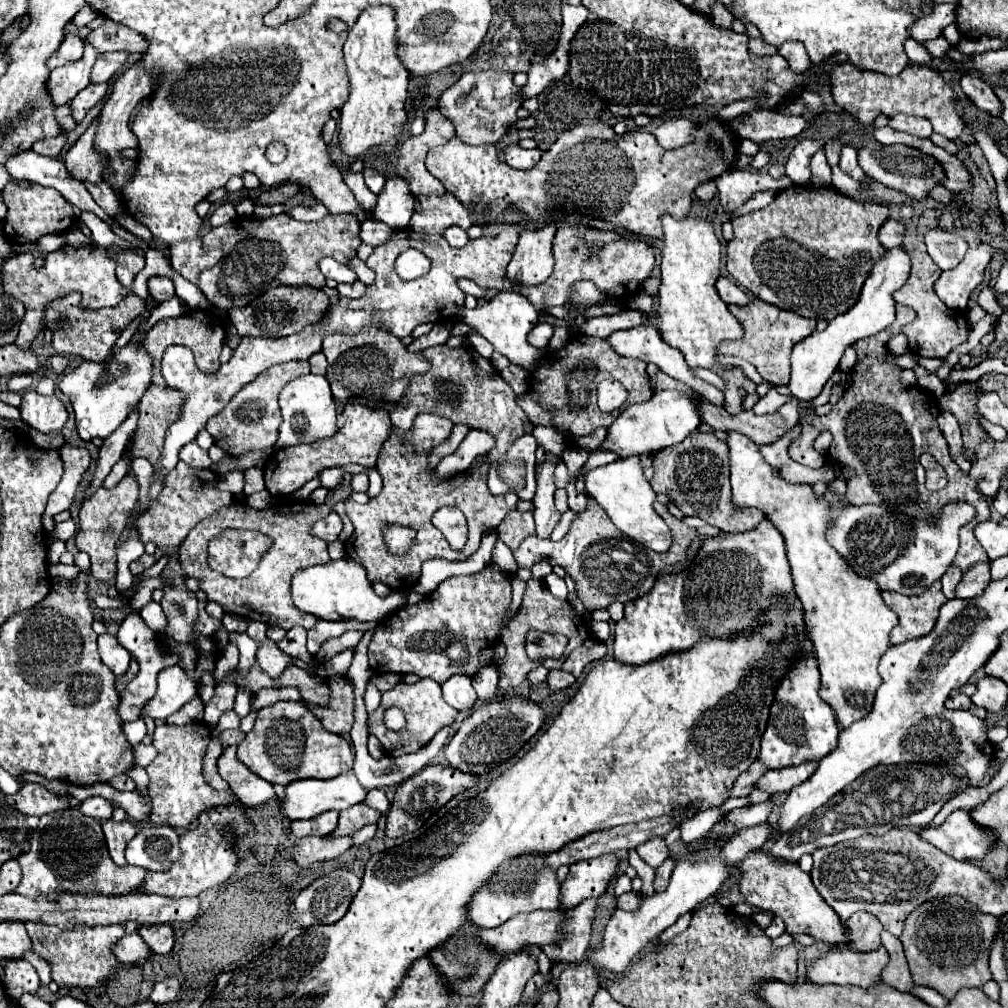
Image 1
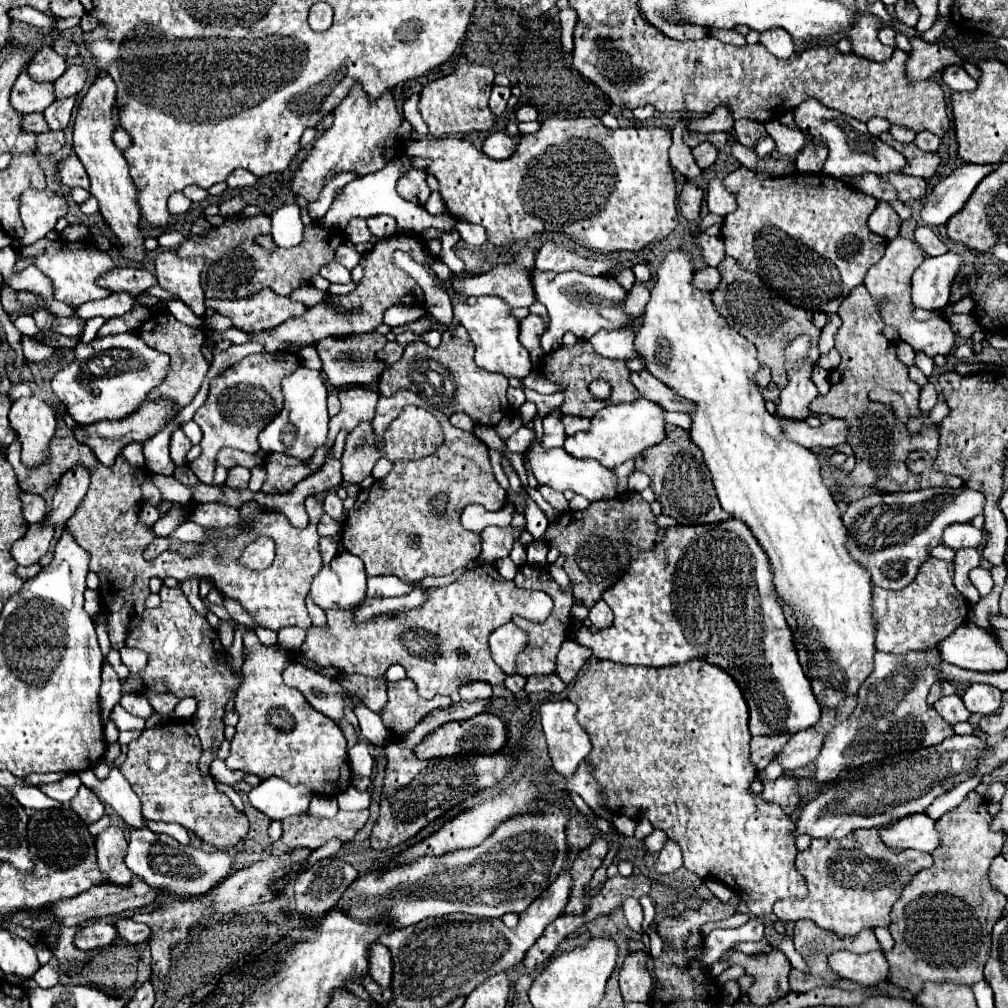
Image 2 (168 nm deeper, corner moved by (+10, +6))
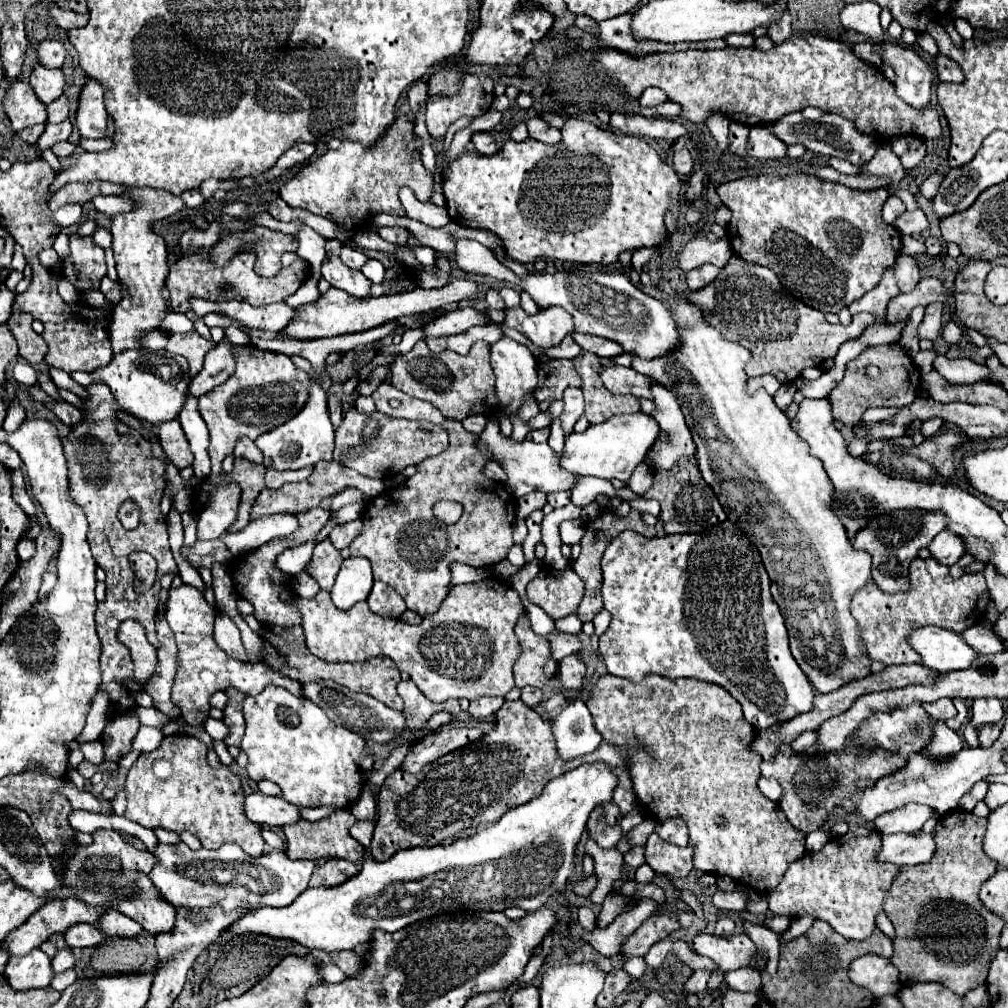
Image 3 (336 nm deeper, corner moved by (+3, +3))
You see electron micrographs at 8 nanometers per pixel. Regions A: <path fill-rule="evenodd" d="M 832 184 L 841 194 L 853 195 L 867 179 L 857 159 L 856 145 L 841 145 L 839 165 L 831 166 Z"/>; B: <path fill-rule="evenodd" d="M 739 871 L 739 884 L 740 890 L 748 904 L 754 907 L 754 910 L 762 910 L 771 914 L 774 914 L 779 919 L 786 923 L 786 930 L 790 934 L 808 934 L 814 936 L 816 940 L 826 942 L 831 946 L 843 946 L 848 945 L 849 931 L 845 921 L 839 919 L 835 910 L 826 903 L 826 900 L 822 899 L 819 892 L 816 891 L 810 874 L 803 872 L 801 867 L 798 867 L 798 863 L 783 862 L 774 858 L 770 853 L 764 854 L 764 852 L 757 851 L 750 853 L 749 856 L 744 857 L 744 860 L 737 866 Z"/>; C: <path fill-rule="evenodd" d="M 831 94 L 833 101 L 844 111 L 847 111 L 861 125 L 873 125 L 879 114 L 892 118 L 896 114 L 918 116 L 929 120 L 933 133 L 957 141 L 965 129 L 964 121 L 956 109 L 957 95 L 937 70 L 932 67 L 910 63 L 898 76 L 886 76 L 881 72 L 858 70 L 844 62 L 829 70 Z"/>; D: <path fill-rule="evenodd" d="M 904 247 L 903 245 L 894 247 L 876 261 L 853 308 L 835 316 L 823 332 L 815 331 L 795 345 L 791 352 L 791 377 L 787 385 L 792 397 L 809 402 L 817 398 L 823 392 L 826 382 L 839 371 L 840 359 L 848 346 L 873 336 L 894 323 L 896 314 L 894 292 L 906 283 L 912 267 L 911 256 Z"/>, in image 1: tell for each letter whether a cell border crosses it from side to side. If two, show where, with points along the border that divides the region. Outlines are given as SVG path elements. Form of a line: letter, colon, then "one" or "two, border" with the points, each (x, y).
A: two, border (839, 165), (843, 171), (860, 183)
B: one
C: one
D: one

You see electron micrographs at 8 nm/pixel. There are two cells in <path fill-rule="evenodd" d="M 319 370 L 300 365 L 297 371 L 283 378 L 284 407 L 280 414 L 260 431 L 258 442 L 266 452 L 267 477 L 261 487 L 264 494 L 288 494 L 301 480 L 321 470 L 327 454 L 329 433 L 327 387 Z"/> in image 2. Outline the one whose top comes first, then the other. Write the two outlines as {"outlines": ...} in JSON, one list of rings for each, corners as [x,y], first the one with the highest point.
{"outlines":[[[[300,365],[300,367],[297,368],[297,371],[294,371],[293,374],[283,378],[282,390],[284,407],[280,414],[278,414],[272,422],[269,422],[268,426],[264,427],[264,430],[260,431],[260,435],[258,436],[260,448],[263,452],[266,452],[266,455],[274,453],[287,454],[291,458],[308,461],[308,459],[312,458],[315,450],[318,450],[320,447],[328,446],[329,443],[326,443],[326,440],[328,440],[328,437],[330,437],[331,440],[331,435],[329,433],[328,409],[326,408],[327,387],[323,377],[324,375],[321,371]]],[[[328,446],[315,450],[312,458],[301,461],[287,454],[268,454],[265,459],[267,477],[261,487],[264,494],[288,494],[301,480],[321,470]]]]}

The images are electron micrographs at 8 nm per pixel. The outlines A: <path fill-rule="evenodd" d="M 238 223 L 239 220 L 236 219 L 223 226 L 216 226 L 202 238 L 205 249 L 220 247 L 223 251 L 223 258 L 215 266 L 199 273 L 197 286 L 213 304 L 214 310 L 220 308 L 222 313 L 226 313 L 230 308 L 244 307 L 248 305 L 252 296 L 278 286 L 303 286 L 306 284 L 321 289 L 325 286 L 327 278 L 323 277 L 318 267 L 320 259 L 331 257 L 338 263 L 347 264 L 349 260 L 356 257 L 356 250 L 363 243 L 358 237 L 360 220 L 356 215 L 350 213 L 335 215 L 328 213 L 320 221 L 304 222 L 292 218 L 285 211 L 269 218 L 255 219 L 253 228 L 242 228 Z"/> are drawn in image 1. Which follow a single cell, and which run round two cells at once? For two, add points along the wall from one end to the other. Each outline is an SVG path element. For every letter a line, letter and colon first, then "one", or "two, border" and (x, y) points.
A: one

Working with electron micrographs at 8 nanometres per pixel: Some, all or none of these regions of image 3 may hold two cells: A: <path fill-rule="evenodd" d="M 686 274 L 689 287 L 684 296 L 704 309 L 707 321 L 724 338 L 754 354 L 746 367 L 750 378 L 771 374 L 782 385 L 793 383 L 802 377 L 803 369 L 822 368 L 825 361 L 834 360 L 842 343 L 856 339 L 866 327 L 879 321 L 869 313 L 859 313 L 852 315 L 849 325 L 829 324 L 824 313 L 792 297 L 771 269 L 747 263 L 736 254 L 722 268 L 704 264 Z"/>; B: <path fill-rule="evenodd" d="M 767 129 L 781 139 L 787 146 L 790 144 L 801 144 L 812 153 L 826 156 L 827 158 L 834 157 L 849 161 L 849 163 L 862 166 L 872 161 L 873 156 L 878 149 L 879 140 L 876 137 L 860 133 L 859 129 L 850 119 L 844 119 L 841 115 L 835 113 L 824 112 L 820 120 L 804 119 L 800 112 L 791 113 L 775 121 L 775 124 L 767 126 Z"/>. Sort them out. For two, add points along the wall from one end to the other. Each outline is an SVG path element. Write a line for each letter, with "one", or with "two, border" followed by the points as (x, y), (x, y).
A: two, border (721, 268), (717, 276), (707, 286), (697, 290), (688, 290)
B: one

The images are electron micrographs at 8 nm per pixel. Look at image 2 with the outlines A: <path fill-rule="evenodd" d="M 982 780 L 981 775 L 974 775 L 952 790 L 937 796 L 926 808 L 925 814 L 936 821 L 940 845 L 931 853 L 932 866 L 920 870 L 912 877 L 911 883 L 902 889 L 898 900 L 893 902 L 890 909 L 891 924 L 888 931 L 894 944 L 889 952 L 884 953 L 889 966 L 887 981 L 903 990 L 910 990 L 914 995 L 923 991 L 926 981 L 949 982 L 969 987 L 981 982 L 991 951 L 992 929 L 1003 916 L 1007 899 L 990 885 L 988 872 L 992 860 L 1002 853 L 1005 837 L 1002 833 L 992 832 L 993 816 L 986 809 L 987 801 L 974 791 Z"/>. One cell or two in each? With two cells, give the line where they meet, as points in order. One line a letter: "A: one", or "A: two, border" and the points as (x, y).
A: two, border (973, 791), (955, 806), (936, 821)

